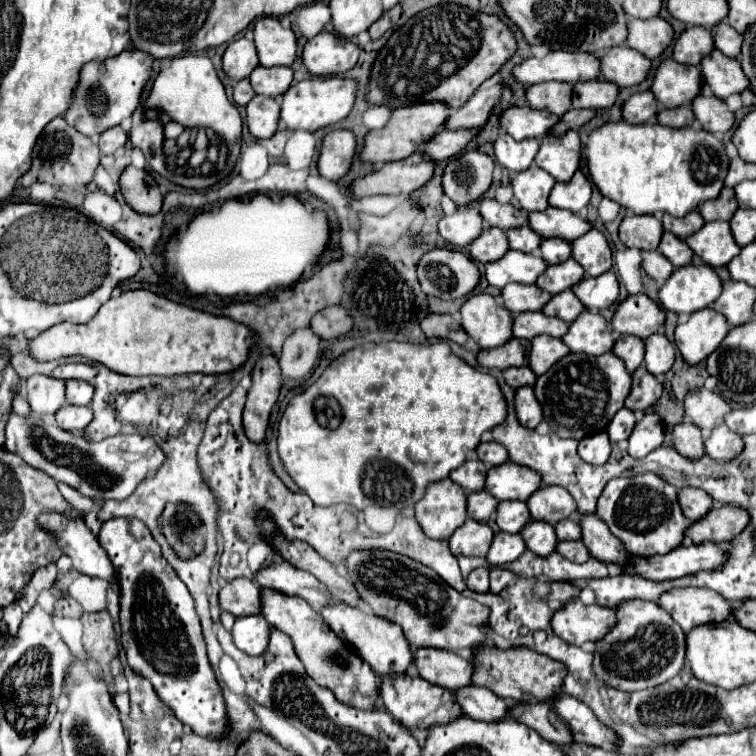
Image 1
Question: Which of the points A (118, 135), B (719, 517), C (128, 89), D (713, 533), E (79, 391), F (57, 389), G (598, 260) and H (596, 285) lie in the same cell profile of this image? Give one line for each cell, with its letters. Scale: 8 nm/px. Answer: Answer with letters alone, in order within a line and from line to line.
A
B D
C
E
F
G
H

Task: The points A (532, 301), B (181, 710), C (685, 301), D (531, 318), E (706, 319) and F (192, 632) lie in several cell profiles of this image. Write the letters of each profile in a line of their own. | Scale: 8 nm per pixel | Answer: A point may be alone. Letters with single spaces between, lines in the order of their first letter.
A
B F
C
D
E

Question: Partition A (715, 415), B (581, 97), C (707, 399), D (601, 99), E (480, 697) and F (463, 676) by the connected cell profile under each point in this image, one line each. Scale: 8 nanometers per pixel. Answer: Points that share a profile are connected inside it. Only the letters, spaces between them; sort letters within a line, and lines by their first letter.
A C
B D
E
F

